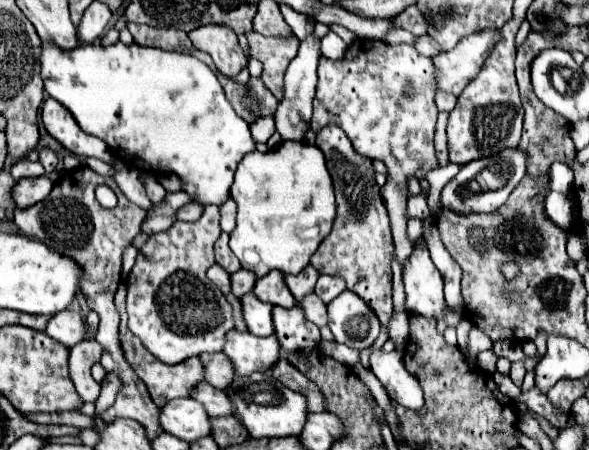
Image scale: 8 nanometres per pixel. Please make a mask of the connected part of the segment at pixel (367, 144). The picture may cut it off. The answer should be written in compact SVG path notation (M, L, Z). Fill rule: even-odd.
M356 38L342 60L334 62L322 56L318 62L318 86L310 128L318 132L322 126L334 122L346 132L358 154L386 164L388 182L382 188L382 200L392 220L394 254L402 266L414 248L414 242L406 236L406 178L424 178L428 170L438 166L434 156L434 126L438 116L434 94L432 60L408 44L388 46L378 40ZM376 104L406 104L406 112L388 108L386 112L378 112Z

